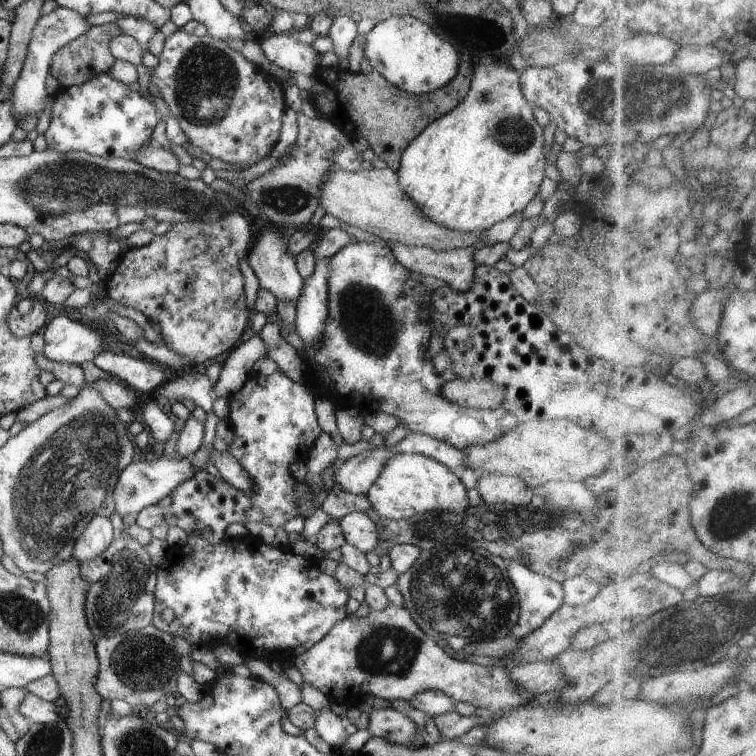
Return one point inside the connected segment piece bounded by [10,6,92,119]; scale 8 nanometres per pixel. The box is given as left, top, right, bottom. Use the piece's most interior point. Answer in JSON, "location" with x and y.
{"location":[52,31]}

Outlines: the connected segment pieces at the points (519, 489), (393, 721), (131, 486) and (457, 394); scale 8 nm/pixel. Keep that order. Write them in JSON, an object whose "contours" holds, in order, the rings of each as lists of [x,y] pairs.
{"contours":[[[[482,474],[475,487],[486,504],[511,504],[520,506],[531,504],[535,489],[528,486],[527,481],[515,476],[498,476],[498,474]]],[[[395,707],[368,709],[368,713],[369,729],[374,736],[411,749],[427,745],[428,741],[420,736],[417,724]]],[[[194,456],[188,458],[159,457],[158,459],[148,461],[143,457],[136,457],[124,470],[121,470],[120,476],[114,488],[115,512],[118,516],[126,516],[131,514],[135,516],[144,507],[157,505],[162,498],[170,495],[170,492],[189,479],[200,470],[193,466]]],[[[460,377],[446,381],[442,386],[442,395],[452,404],[479,411],[500,408],[504,400],[502,390],[490,380],[464,380]]]]}

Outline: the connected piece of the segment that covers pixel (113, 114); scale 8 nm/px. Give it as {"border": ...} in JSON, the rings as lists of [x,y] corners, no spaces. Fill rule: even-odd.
{"border":[[[109,72],[92,76],[84,84],[60,87],[51,102],[51,120],[43,134],[47,148],[59,152],[84,151],[102,158],[134,161],[134,154],[144,146],[154,145],[152,132],[158,124],[156,108],[126,84],[112,78]]]}

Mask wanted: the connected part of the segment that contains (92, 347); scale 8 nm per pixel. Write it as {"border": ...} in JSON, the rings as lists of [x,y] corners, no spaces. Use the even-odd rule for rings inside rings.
{"border":[[[65,316],[50,320],[42,328],[45,340],[42,354],[60,364],[76,364],[93,361],[104,351],[99,330],[94,330]]]}

